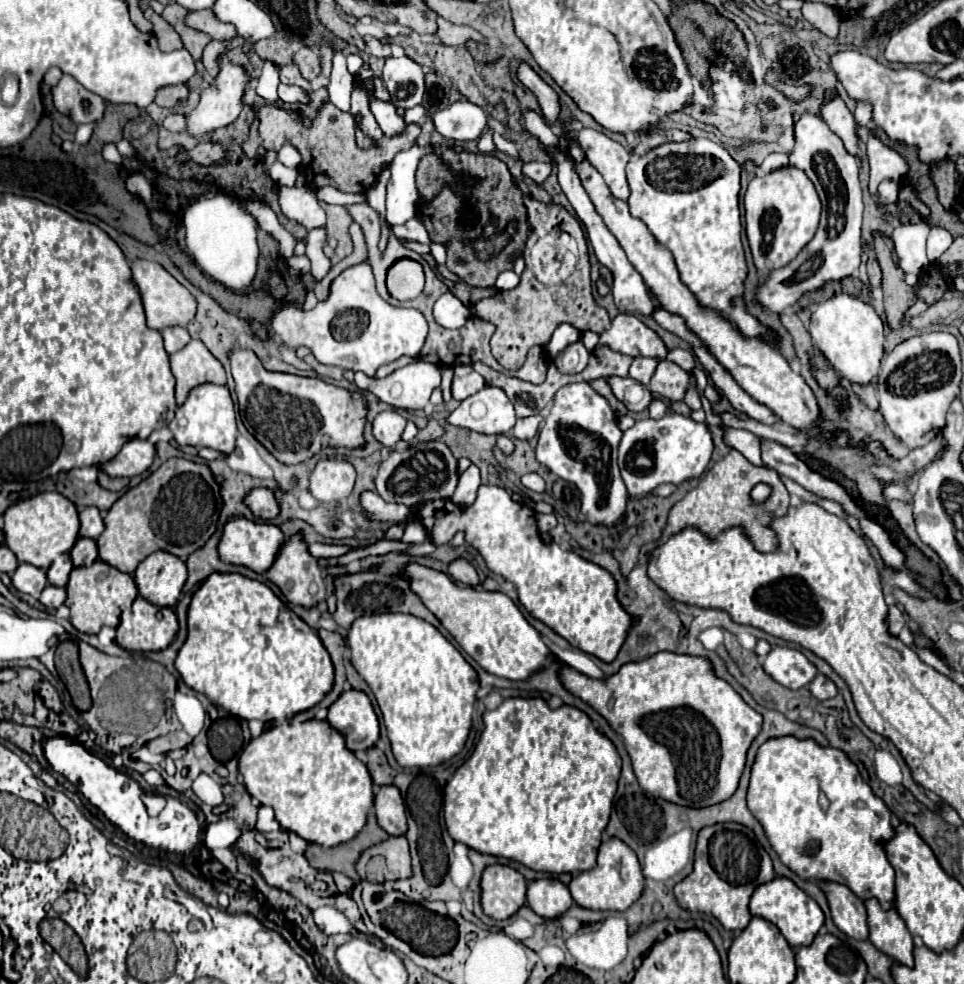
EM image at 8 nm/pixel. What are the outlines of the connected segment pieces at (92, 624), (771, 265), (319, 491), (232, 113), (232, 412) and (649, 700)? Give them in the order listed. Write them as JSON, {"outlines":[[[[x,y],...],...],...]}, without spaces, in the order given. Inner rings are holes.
{"outlines":[[[[96,560],[90,568],[74,568],[66,590],[68,590],[66,606],[70,608],[70,622],[74,624],[76,630],[84,634],[98,634],[102,626],[116,628],[120,624],[122,608],[130,606],[138,596],[136,582],[130,574],[124,574],[100,560]]],[[[794,166],[754,176],[744,194],[744,208],[748,244],[760,276],[794,260],[794,256],[812,240],[820,220],[820,200],[814,192],[814,184],[810,184],[806,174]]],[[[318,460],[310,476],[310,494],[322,504],[346,498],[354,488],[354,466],[346,460]]],[[[218,54],[218,66],[220,66],[220,72],[214,78],[214,82],[206,90],[200,92],[198,106],[190,114],[170,114],[170,116],[166,116],[164,118],[166,130],[170,130],[170,132],[184,132],[186,130],[190,136],[202,138],[204,134],[208,134],[212,130],[218,130],[218,128],[224,128],[224,126],[236,122],[236,118],[240,116],[240,110],[244,106],[242,98],[246,94],[246,86],[250,82],[250,76],[246,74],[244,66],[232,64],[226,54]]],[[[200,384],[190,390],[186,402],[176,408],[176,418],[170,422],[170,430],[174,434],[174,440],[182,446],[208,446],[214,450],[224,452],[226,456],[235,449],[236,436],[236,410],[230,398],[230,392],[226,386],[216,384]]],[[[658,652],[650,660],[624,664],[618,674],[606,680],[582,676],[570,666],[562,668],[560,678],[566,690],[598,710],[608,724],[614,724],[612,728],[624,738],[634,774],[646,794],[686,808],[706,808],[728,800],[736,792],[746,766],[746,752],[762,728],[762,716],[752,710],[728,682],[714,676],[706,658]]]]}

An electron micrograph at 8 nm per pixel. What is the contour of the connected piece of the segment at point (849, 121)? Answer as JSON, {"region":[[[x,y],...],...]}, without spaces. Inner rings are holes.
{"region":[[[840,96],[824,98],[822,116],[824,116],[824,122],[830,126],[830,130],[836,136],[840,136],[848,154],[852,154],[854,158],[860,158],[860,146],[858,146],[860,138],[856,134],[856,122]]]}

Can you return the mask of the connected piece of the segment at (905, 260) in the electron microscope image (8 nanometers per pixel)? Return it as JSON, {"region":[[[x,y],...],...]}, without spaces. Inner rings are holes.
{"region":[[[926,222],[904,224],[894,230],[892,242],[896,246],[900,268],[904,272],[920,274],[930,266],[930,260],[926,258],[928,232],[930,232],[930,226]]]}

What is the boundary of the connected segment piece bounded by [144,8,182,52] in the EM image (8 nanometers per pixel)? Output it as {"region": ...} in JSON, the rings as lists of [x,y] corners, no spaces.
{"region":[[[146,8],[144,16],[146,16],[146,20],[152,22],[154,36],[158,40],[158,48],[162,52],[170,52],[170,50],[180,50],[182,48],[182,40],[178,40],[178,34],[174,32],[174,28],[170,28],[170,24],[166,24],[160,14],[152,12],[152,8]]]}

